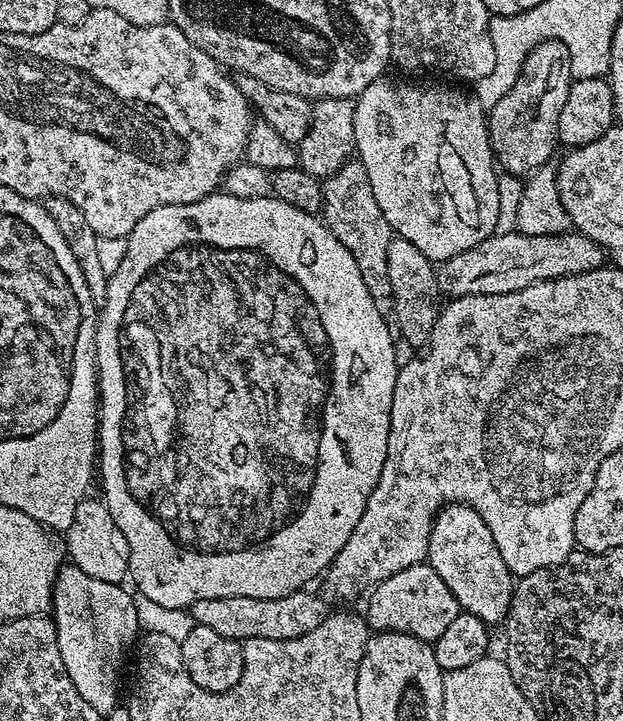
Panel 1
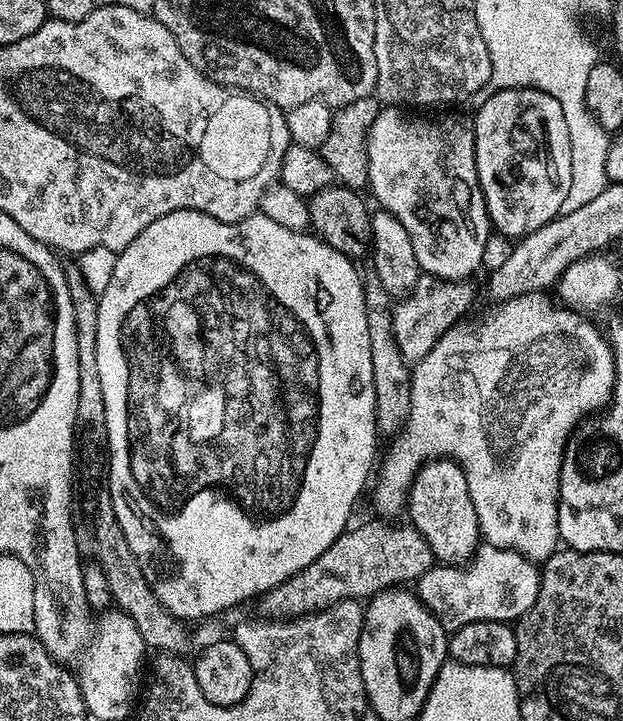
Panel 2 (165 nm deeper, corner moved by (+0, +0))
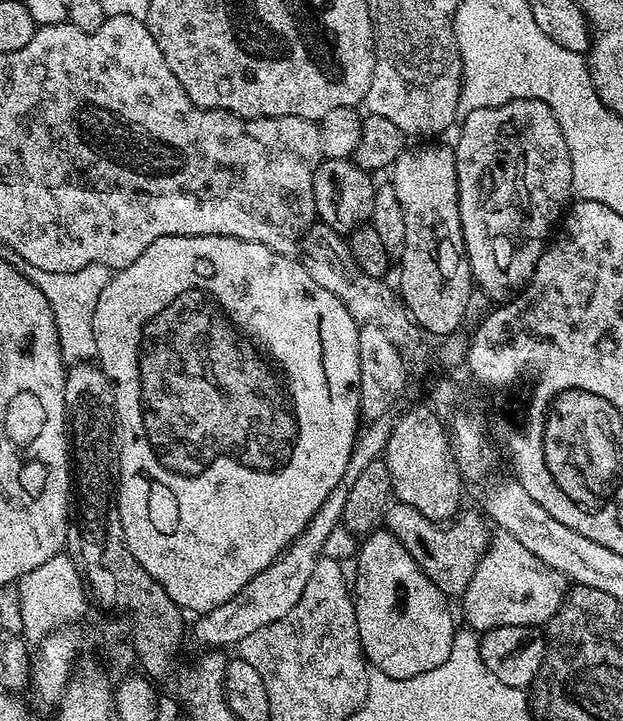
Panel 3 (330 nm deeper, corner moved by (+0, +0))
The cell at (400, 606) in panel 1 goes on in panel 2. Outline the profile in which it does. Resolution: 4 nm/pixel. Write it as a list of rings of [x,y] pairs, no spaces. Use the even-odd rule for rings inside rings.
[[[487,542],[481,543],[475,556],[468,561],[466,566],[454,564],[433,566],[430,570],[426,570],[426,574],[422,574],[422,578],[414,584],[414,591],[425,608],[430,610],[430,614],[434,614],[434,618],[438,618],[444,631],[449,634],[458,631],[470,622],[490,622],[491,620],[515,622],[522,614],[526,614],[526,610],[530,610],[530,606],[534,606],[539,589],[540,568],[533,561],[526,559],[521,552],[499,548]]]

